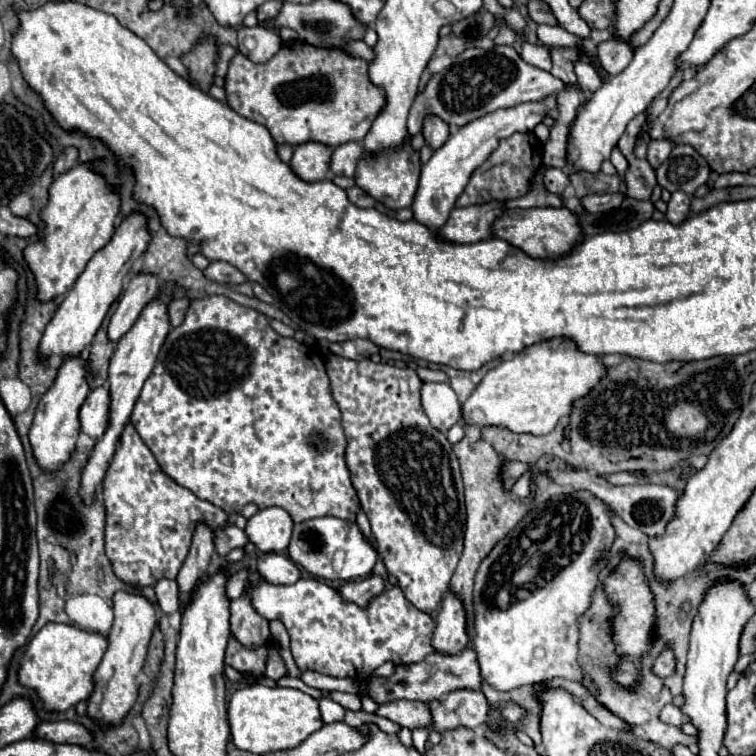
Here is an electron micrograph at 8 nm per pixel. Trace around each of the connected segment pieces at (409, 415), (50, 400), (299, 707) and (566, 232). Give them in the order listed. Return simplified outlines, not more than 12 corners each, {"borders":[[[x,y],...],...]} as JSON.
{"borders":[[[329,354],[377,552],[431,612],[463,552],[457,456],[413,368]],[[65,358],[29,430],[55,474],[75,452],[87,362]],[[243,686],[227,712],[235,748],[295,748],[323,726],[293,688]],[[563,208],[507,210],[491,226],[529,256],[559,256],[581,240]]]}

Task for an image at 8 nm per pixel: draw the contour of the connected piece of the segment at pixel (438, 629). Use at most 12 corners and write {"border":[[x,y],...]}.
{"border":[[451,592],[435,618],[431,646],[451,656],[465,650],[463,604]]}

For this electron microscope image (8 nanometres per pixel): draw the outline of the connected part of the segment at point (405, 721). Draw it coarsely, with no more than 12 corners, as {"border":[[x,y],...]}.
{"border":[[393,700],[379,704],[375,716],[405,728],[427,724],[425,702]]}

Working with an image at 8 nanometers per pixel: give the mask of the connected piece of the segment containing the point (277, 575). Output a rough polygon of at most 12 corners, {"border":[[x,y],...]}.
{"border":[[283,554],[259,556],[257,574],[271,584],[295,584],[301,572]]}

